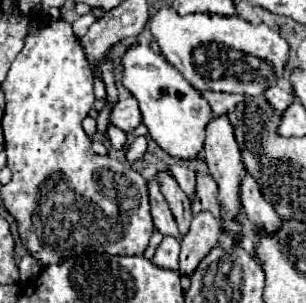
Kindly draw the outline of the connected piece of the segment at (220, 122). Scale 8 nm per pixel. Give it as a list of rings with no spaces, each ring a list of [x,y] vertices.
[[[221,115],[221,117],[213,117],[205,129],[205,145],[203,145],[203,157],[205,163],[209,167],[211,177],[217,181],[219,185],[219,203],[221,203],[221,219],[223,219],[223,229],[225,233],[229,233],[233,237],[233,233],[237,233],[241,227],[239,223],[233,221],[233,217],[239,213],[241,205],[239,205],[239,183],[241,177],[245,173],[243,161],[241,161],[241,149],[235,141],[235,133],[233,133],[233,125],[229,121],[229,115]]]

